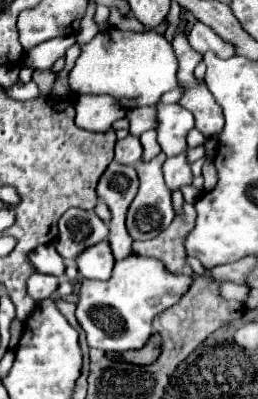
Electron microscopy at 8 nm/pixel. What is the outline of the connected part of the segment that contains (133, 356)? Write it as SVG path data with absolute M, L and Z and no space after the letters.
M152 335L146 343L146 347L142 349L136 349L136 351L126 351L120 355L122 361L130 361L130 363L136 363L136 365L150 365L154 357L158 357L158 351L160 351L160 335Z

